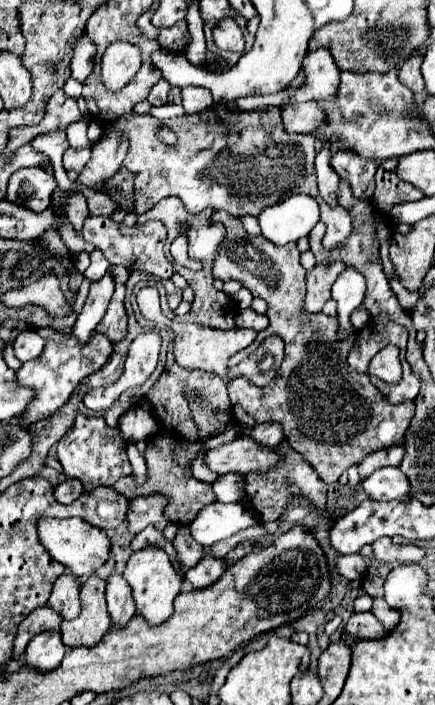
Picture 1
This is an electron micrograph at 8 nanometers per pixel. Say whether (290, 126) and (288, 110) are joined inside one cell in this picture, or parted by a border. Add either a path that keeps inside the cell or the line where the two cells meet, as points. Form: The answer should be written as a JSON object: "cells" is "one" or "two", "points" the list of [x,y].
{"cells":"one","points":[[288,118]]}

